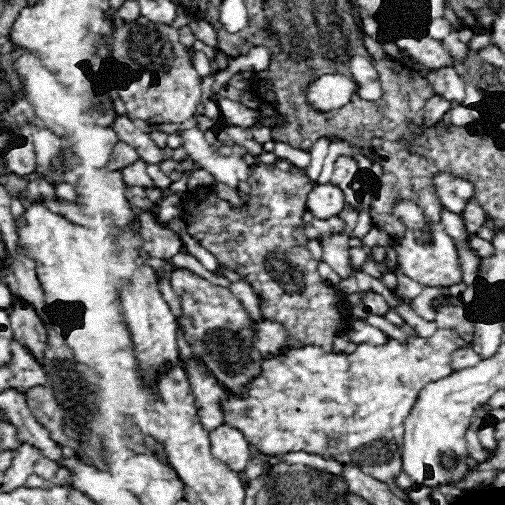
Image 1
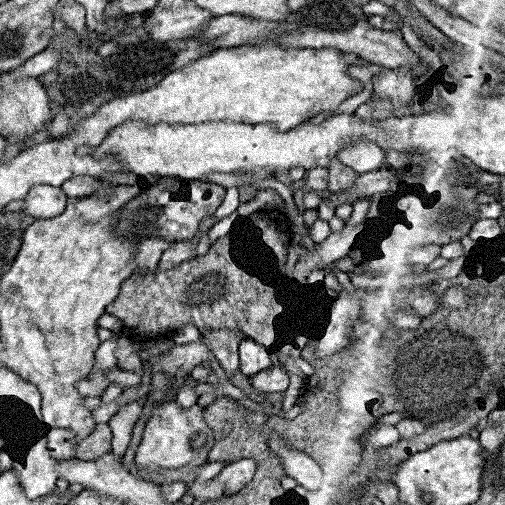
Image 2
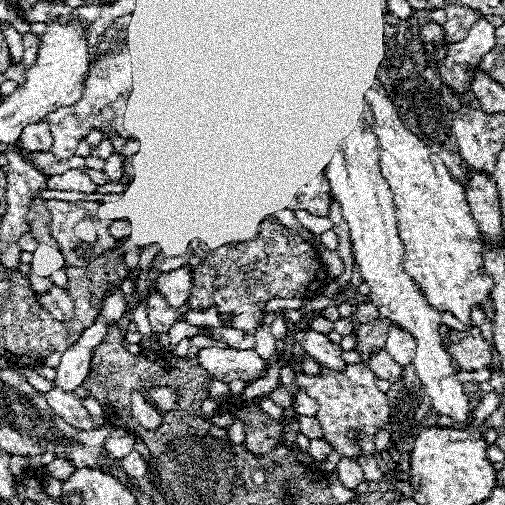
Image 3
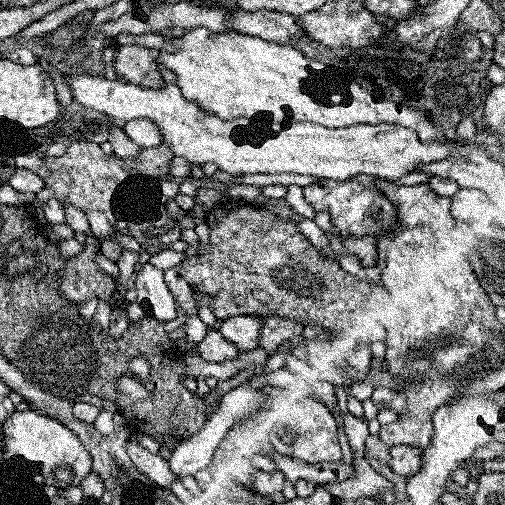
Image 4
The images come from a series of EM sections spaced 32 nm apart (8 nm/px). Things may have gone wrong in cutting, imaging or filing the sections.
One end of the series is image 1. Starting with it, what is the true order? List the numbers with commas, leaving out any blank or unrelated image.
1, 2, 3, 4

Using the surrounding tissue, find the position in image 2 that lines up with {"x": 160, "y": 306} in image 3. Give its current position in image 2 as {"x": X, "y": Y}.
{"x": 267, "y": 378}

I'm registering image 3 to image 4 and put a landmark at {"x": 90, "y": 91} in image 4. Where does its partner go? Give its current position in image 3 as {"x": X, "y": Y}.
{"x": 446, "y": 397}

